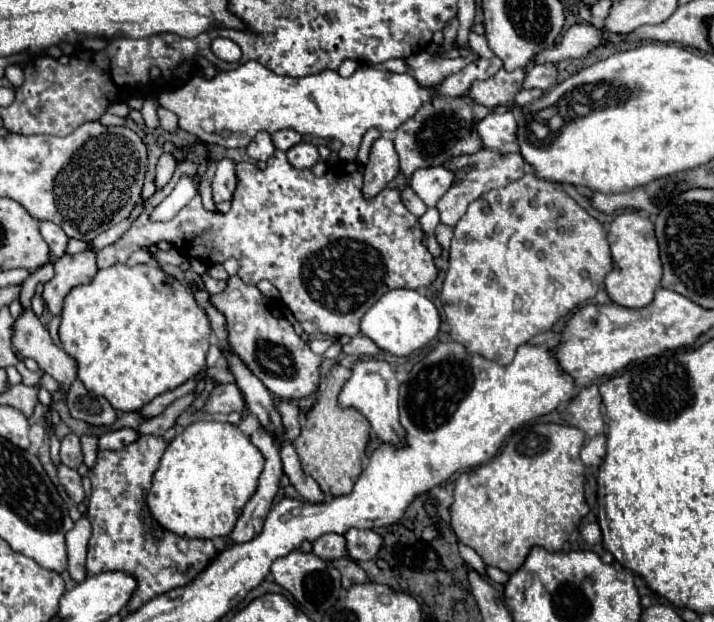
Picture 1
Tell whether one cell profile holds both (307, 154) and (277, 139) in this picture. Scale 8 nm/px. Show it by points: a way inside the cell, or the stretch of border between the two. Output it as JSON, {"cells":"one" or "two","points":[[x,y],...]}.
{"cells":"two","points":[[286,152],[290,148],[292,148],[292,146],[295,146],[296,144],[299,144],[303,141]]}

